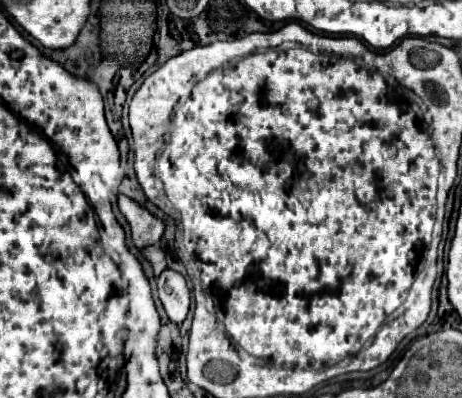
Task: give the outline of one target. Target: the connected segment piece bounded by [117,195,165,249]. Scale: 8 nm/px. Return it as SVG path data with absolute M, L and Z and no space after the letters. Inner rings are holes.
M119 195L117 205L131 227L131 241L137 249L155 245L161 239L165 225L159 219L155 219L147 209L143 209L141 205L137 205L133 199L125 195Z

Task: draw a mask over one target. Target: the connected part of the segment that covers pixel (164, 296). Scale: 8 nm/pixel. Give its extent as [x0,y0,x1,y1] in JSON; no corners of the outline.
[157,269,189,325]

